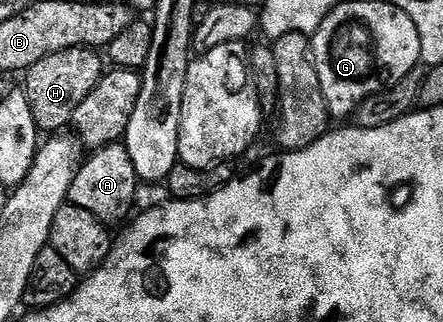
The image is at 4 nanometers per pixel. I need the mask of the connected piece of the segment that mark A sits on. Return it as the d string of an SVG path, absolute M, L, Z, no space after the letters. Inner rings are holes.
M122 144L104 146L95 149L91 154L94 155L90 159L87 157L75 172L69 205L84 208L84 212L92 212L92 216L107 224L122 221L125 223L131 217L130 210L135 209L137 188L140 183L138 169L134 166L132 156L128 156L126 147Z

